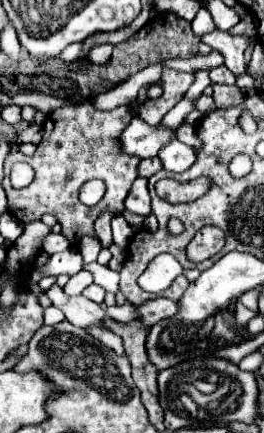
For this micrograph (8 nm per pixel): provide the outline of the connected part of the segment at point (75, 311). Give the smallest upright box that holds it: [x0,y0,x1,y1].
[46,285,108,329]

